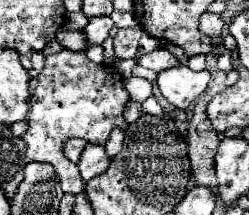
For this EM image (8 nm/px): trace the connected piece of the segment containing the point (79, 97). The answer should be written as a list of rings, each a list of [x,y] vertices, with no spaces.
[[[62,49],[46,57],[46,67],[38,75],[38,87],[30,97],[28,131],[22,135],[28,161],[54,165],[58,183],[64,193],[82,193],[78,167],[64,157],[64,143],[72,137],[82,137],[88,143],[104,143],[112,129],[126,131],[130,125],[124,119],[128,93],[122,85],[122,75],[104,63],[92,63],[86,51]]]

